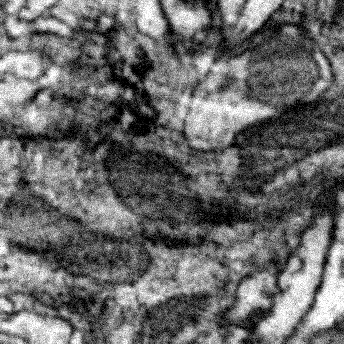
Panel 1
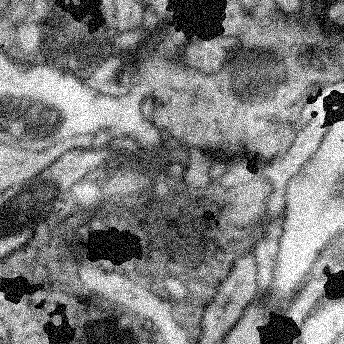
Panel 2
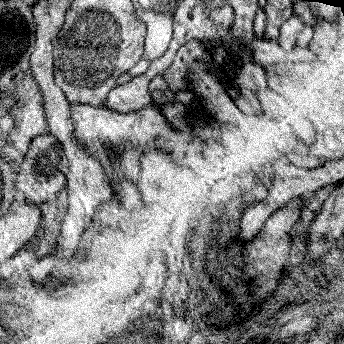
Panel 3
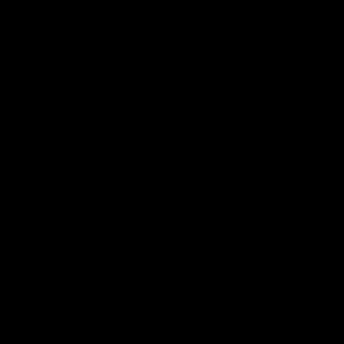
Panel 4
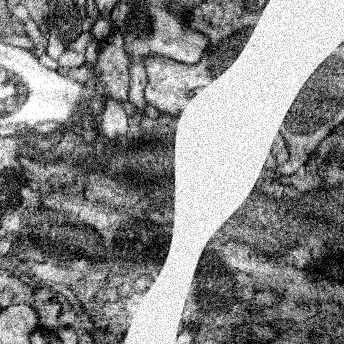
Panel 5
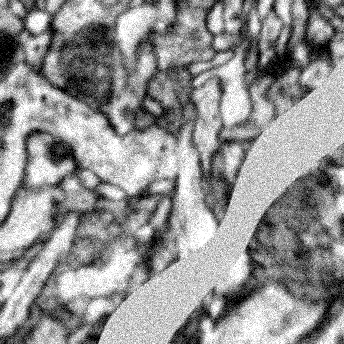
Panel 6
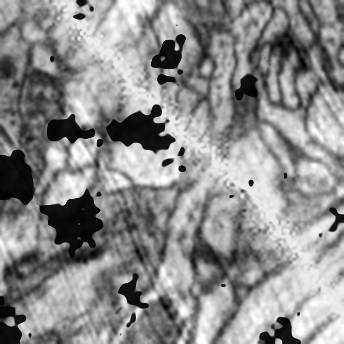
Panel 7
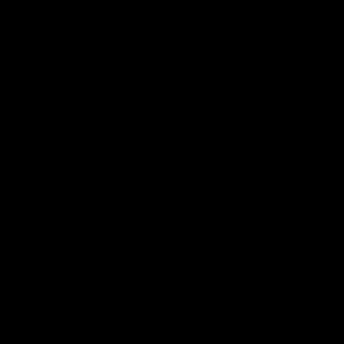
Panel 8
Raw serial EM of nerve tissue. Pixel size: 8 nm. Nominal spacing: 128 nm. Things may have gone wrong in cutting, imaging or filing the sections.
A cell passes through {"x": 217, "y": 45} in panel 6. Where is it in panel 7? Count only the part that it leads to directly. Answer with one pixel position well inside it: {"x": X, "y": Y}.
{"x": 206, "y": 69}

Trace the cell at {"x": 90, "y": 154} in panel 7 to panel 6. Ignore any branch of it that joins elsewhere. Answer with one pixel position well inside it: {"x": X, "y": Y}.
{"x": 46, "y": 166}

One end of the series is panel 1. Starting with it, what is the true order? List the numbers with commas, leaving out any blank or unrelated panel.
1, 5, 2, 3, 6, 7

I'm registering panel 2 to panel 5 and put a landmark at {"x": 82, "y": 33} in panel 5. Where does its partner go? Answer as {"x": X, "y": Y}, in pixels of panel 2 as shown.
{"x": 101, "y": 52}

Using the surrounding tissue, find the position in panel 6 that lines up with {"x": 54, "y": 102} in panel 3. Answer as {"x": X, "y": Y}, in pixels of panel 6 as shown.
{"x": 51, "y": 104}

